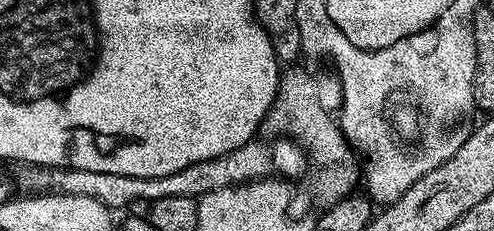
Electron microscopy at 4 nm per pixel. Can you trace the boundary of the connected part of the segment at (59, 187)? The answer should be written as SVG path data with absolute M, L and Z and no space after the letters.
M284 137L271 147L268 143L253 141L234 149L222 157L210 161L198 161L198 165L186 165L186 169L178 169L178 173L170 173L170 177L122 177L122 173L90 173L86 169L26 169L20 183L29 192L58 194L78 194L81 197L96 198L102 205L111 209L131 208L138 201L154 201L158 197L190 197L210 193L214 189L226 189L257 182L269 177L288 177L296 175L310 160L303 150L291 139Z

